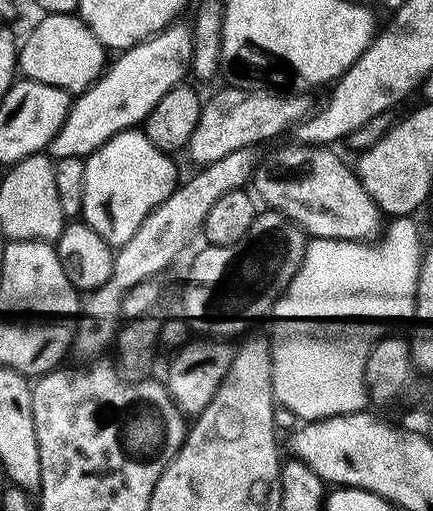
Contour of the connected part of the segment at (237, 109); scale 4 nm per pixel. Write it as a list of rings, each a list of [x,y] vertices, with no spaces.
[[[222,85],[211,99],[202,104],[196,133],[192,133],[188,154],[196,165],[219,161],[233,150],[261,145],[265,139],[274,139],[286,126],[297,124],[308,115],[306,103],[297,94],[275,93],[270,89],[251,89],[246,85]]]

